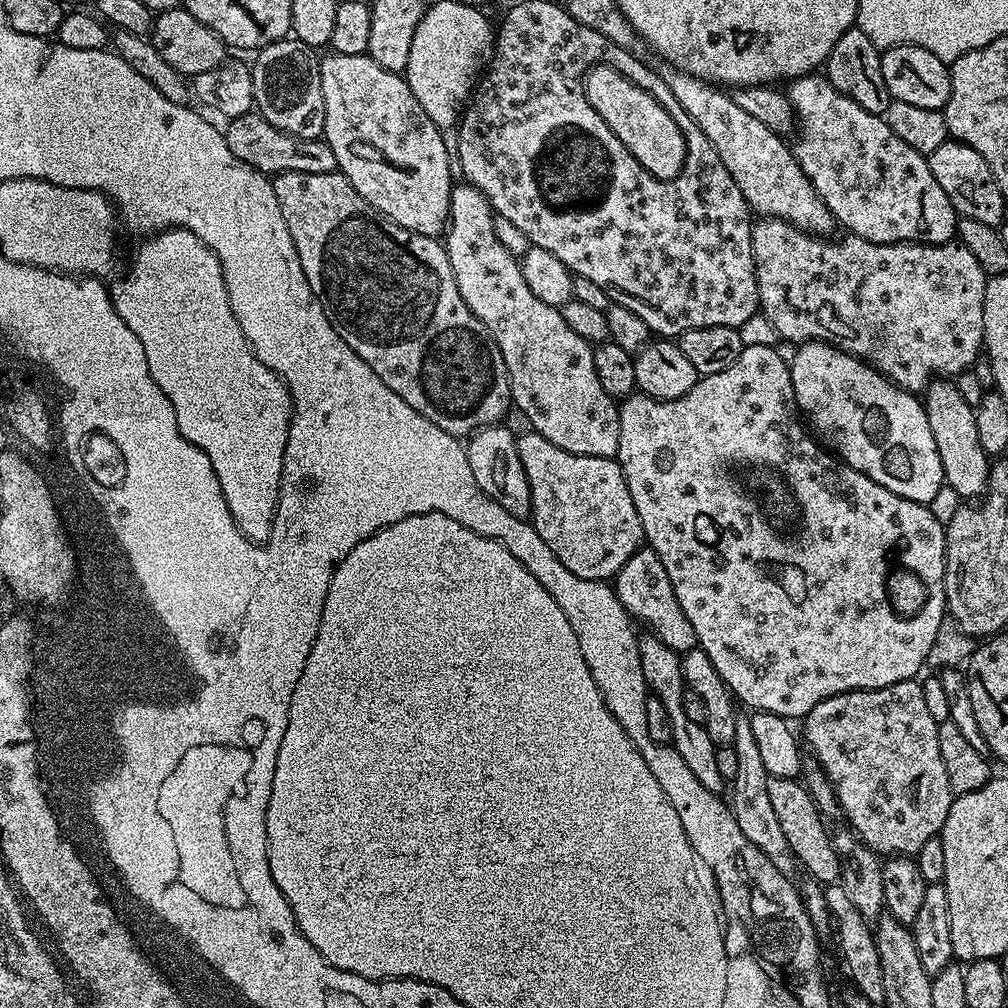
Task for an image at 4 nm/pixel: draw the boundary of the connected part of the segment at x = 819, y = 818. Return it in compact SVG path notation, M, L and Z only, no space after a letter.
M769 776L766 791L770 794L770 806L774 806L774 815L782 825L782 834L786 834L786 842L790 842L790 850L799 867L805 868L811 879L824 886L837 883L840 878L840 859L832 844L830 828L824 825L825 817L812 795L808 793L807 787L799 779Z

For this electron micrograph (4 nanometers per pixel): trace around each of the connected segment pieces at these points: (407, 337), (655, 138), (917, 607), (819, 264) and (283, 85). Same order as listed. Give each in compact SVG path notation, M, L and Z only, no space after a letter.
M339 170L326 173L298 173L286 172L277 175L272 180L272 189L278 198L278 206L282 206L282 218L286 218L286 230L291 244L298 246L298 258L302 262L302 270L306 274L306 282L310 282L310 290L320 299L320 305L324 307L329 322L342 334L346 346L354 350L355 358L362 358L368 364L375 367L376 376L406 402L406 406L414 406L422 418L430 418L434 426L442 426L451 436L457 438L471 437L473 432L482 428L490 428L501 423L500 420L507 414L512 404L512 391L508 381L506 362L494 342L494 338L488 332L485 324L478 319L466 306L462 294L458 290L458 282L454 278L454 270L450 266L447 247L437 237L415 233L414 230L404 229L390 217L384 216L374 206L358 194L358 190Z
M597 64L584 73L584 93L602 114L602 122L614 130L618 142L634 154L634 158L654 178L659 180L673 180L682 170L686 158L686 142L682 130L678 130L678 122L666 114L666 110L652 96L643 84L630 82L628 76L618 74L618 70L609 64Z
M766 345L745 347L736 361L726 366L726 370L699 377L695 386L686 390L682 398L656 400L643 394L623 397L618 404L620 429L615 459L622 466L630 498L634 498L634 510L638 510L638 518L642 518L647 547L654 549L658 558L662 558L662 566L666 566L666 574L670 574L674 594L678 594L678 602L686 618L690 618L690 626L694 626L698 647L718 670L729 692L741 705L744 703L748 707L745 709L785 718L803 718L818 706L818 702L831 696L856 692L859 688L890 686L921 675L920 667L925 667L930 646L934 646L934 638L946 622L945 525L931 512L933 509L929 505L907 500L886 490L886 486L878 486L878 482L845 464L809 435L802 413L796 406L789 361L785 357L783 360L776 351L775 347Z
M760 218L760 219L757 219L757 220L756 220L756 221L755 221L755 223L753 223L753 225L752 225L752 253L753 253L753 254L754 254L754 262L755 262L755 263L756 263L756 281L757 281L757 282L758 282L758 298L759 298L759 299L760 299L760 302L759 302L759 305L758 305L758 308L759 308L759 311L760 311L760 312L761 312L761 313L763 313L763 316L764 316L764 317L766 317L766 319L768 319L768 320L769 320L769 322L770 322L770 323L771 323L771 324L772 324L772 326L773 326L773 328L774 328L774 330L775 330L775 331L776 331L776 333L777 333L777 335L778 335L778 336L779 336L779 339L780 339L780 340L781 340L781 341L784 341L784 342L785 342L785 340L796 340L796 341L795 341L795 342L807 342L807 341L810 341L810 340L820 340L820 341L822 341L822 343L824 343L824 344L835 344L835 345L836 345L836 347L837 347L837 348L841 348L841 350L843 350L843 351L844 351L844 352L849 352L849 354L851 354L851 356L856 356L856 357L857 357L857 358L859 358L859 360L865 360L865 361L866 361L866 363L867 363L867 364L868 364L868 365L869 365L869 366L870 366L870 367L871 367L871 368L877 368L877 369L878 369L878 370L879 370L879 371L880 371L880 373L881 373L881 374L883 374L883 375L884 375L884 376L887 376L887 377L888 377L888 379L889 379L889 380L891 380L891 381L892 381L892 383L894 383L894 384L896 384L896 385L897 385L897 386L898 386L898 387L900 387L900 388L904 388L904 389L905 389L905 390L907 390L907 392L910 392L910 393L913 393L913 394L920 394L920 393L923 393L923 392L924 392L924 391L925 391L925 389L927 389L927 387L928 387L928 385L929 385L929 384L931 384L931 383L932 383L932 381L933 381L933 380L935 380L935 379L937 379L937 378L955 378L955 377L957 377L957 376L958 376L958 375L960 375L960 373L962 373L962 372L965 372L965 371L967 371L967 370L968 370L968 369L971 369L971 368L972 368L972 367L973 367L973 364L974 364L974 362L975 362L975 360L976 360L976 356L977 356L977 355L979 355L979 354L980 354L980 353L981 353L981 352L982 352L982 349L983 349L983 348L984 348L984 295L985 295L985 294L986 294L986 286L987 286L987 285L988 285L988 282L989 282L989 277L987 277L987 276L985 276L985 274L984 274L984 271L983 271L983 270L982 270L982 266L978 266L978 262L977 262L977 261L976 261L976 260L975 260L975 259L974 259L974 254L970 254L970 250L966 250L966 246L965 246L965 245L964 245L964 244L962 244L962 243L959 243L959 242L949 242L949 243L946 243L946 244L875 244L875 243L874 243L874 242L870 242L870 241L869 241L869 240L863 240L863 239L862 239L862 237L861 237L861 236L854 236L854 235L851 235L851 234L848 234L848 235L845 235L845 237L846 237L846 238L845 238L845 240L828 240L828 239L832 239L832 238L825 238L825 237L824 237L824 236L823 236L823 235L820 235L820 234L809 234L809 233L806 233L806 232L804 232L804 231L803 231L803 230L802 230L802 229L800 229L800 228L796 228L796 227L794 227L794 225L793 225L793 224L791 224L791 223L790 223L790 222L786 222L786 221L785 221L785 220L774 220L774 219L771 219L771 218Z
M285 38L275 40L267 44L265 48L255 53L256 61L251 61L250 69L253 78L253 98L259 114L271 126L284 131L288 136L294 136L300 140L320 140L324 135L324 123L326 122L326 106L322 94L322 78L320 77L320 60L317 53L301 40Z

